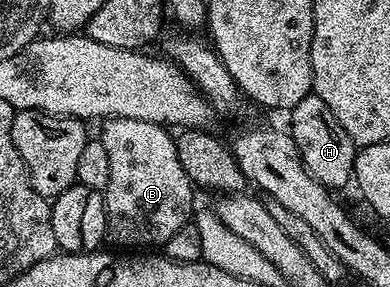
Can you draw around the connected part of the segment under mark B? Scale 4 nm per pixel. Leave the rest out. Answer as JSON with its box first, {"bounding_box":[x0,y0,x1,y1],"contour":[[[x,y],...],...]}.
{"bounding_box":[97,117,197,250],"contour":[[[127,117],[107,118],[101,125],[103,129],[97,132],[97,138],[109,153],[109,182],[103,192],[107,207],[107,240],[115,243],[114,247],[119,250],[151,250],[154,244],[156,247],[169,242],[169,238],[192,219],[197,195],[195,185],[185,174],[185,166],[181,166],[181,158],[177,158],[175,136],[164,125]]]}

